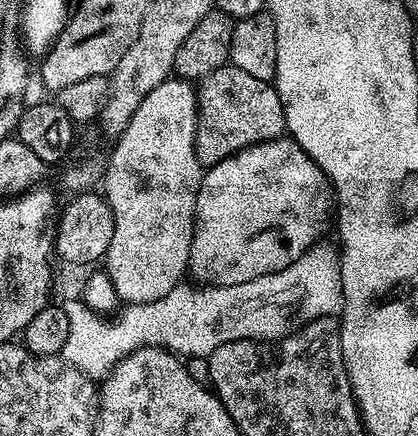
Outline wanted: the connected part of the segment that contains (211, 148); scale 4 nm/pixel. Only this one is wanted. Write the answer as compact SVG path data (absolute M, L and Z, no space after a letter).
M231 62L199 81L196 109L196 153L198 162L205 169L212 168L243 148L281 139L286 132L282 98L278 98L275 83L254 78L246 74L246 70L238 70Z

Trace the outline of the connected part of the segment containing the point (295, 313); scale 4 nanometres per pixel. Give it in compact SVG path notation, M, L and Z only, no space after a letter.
M317 242L312 247L292 260L277 272L262 274L262 278L254 278L250 282L242 282L234 286L218 288L215 286L195 286L191 288L188 282L177 284L166 298L158 298L158 302L149 304L129 304L121 307L121 312L115 317L120 323L120 352L108 356L108 365L115 368L117 362L129 356L139 348L167 348L181 357L211 356L218 346L235 340L259 340L261 342L280 342L303 329L305 324L323 316L332 316L341 311L344 303L342 290L342 270L340 269L340 254L335 243Z

